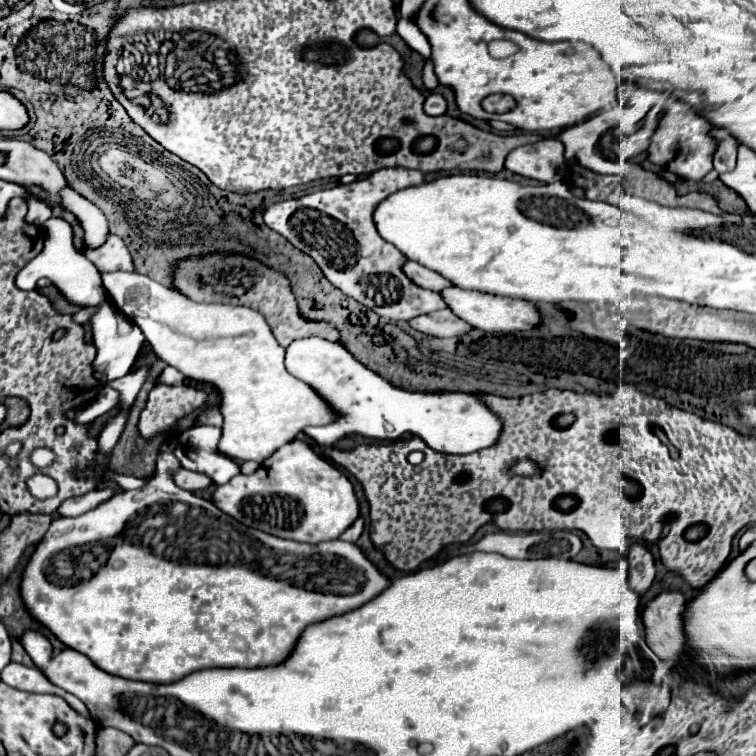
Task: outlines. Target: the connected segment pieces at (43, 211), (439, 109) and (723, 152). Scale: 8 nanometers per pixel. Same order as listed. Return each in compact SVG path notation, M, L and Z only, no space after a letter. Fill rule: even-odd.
M26 199L28 203L28 215L26 215L26 223L34 223L36 227L44 227L44 223L54 217L52 209L44 203L44 201L38 201L38 199Z
M430 95L428 99L426 99L426 103L424 103L424 111L426 111L426 115L430 115L430 117L440 117L440 115L444 115L446 113L446 101L444 101L444 97L442 95Z
M716 129L712 133L712 139L716 141L716 155L714 155L714 169L718 173L732 171L736 165L736 145L738 141L724 129Z

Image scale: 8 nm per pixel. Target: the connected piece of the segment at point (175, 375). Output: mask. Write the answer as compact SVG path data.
M166 367L166 369L160 373L160 377L156 379L156 383L166 383L166 385L184 385L184 383L188 383L188 379L186 379L182 373L178 373L174 367Z

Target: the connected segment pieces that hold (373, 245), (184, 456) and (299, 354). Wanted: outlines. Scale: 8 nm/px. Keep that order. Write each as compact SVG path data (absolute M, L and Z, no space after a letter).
M400 167L380 169L350 185L338 185L328 191L316 191L298 199L274 203L264 211L264 223L296 249L310 255L322 269L324 277L342 293L386 319L410 321L416 315L426 315L444 309L446 305L436 291L420 289L402 273L400 267L406 257L378 235L372 213L376 205L394 191L420 183L424 183L420 171Z
M198 425L180 435L180 445L174 449L174 455L180 459L182 467L208 475L216 485L224 485L240 473L240 465L222 455L218 443L220 427Z
M308 337L294 341L286 349L286 369L312 385L322 399L340 411L338 419L318 427L318 445L332 447L348 433L358 433L370 439L396 441L402 435L418 435L424 443L440 453L474 453L496 443L500 435L500 421L490 409L472 393L412 393L394 387L380 375L366 369L340 343L322 337Z

